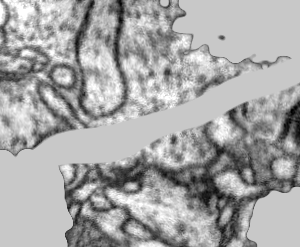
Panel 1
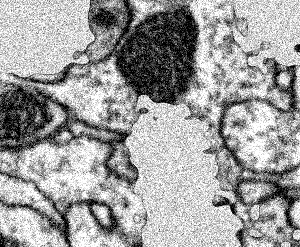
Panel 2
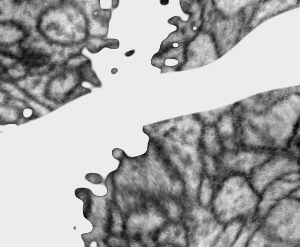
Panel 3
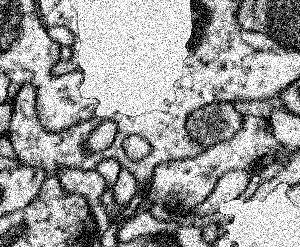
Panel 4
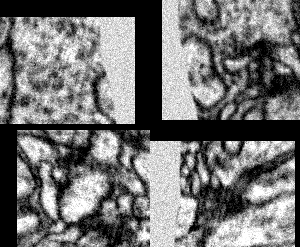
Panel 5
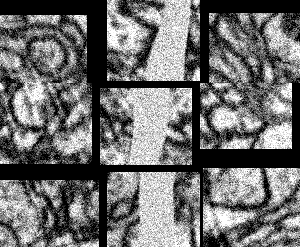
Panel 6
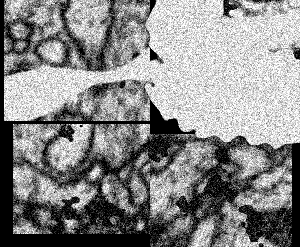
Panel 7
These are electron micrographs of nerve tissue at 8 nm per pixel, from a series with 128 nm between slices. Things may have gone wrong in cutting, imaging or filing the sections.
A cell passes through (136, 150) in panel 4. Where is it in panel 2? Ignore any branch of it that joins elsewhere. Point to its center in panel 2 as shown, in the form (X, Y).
(73, 176)

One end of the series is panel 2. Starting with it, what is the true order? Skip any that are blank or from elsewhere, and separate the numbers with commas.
2, 4, 7, 1, 5, 3, 6

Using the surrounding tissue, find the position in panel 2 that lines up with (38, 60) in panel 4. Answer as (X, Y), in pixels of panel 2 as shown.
(297, 96)

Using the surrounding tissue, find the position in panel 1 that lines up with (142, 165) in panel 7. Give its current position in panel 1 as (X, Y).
(133, 192)

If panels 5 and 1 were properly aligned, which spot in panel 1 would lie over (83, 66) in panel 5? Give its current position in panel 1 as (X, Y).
(137, 43)

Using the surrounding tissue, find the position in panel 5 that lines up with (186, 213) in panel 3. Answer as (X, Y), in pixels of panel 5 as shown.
(66, 163)

